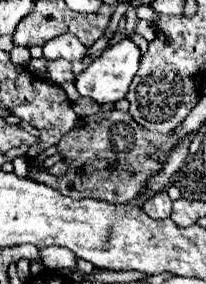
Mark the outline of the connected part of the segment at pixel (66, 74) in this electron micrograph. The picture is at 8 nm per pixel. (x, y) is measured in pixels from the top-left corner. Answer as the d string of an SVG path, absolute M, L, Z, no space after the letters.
M55 59L55 61L47 61L47 73L51 75L51 79L61 85L65 81L73 83L73 73L71 73L71 63L63 61L63 59Z

